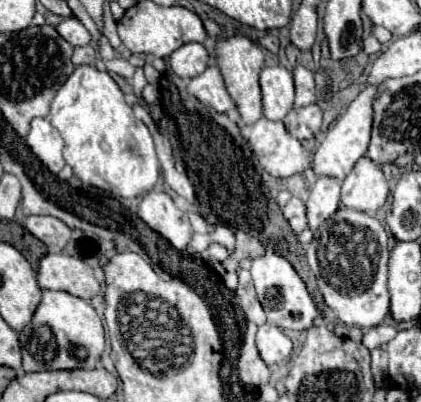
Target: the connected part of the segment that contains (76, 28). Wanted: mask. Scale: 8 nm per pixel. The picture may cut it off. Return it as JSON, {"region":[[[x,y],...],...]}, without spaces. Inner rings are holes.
{"region":[[[69,17],[69,19],[63,19],[63,23],[57,27],[57,33],[69,41],[73,47],[83,47],[83,45],[89,45],[91,43],[91,35],[89,31],[83,27],[83,23],[75,17]]]}

